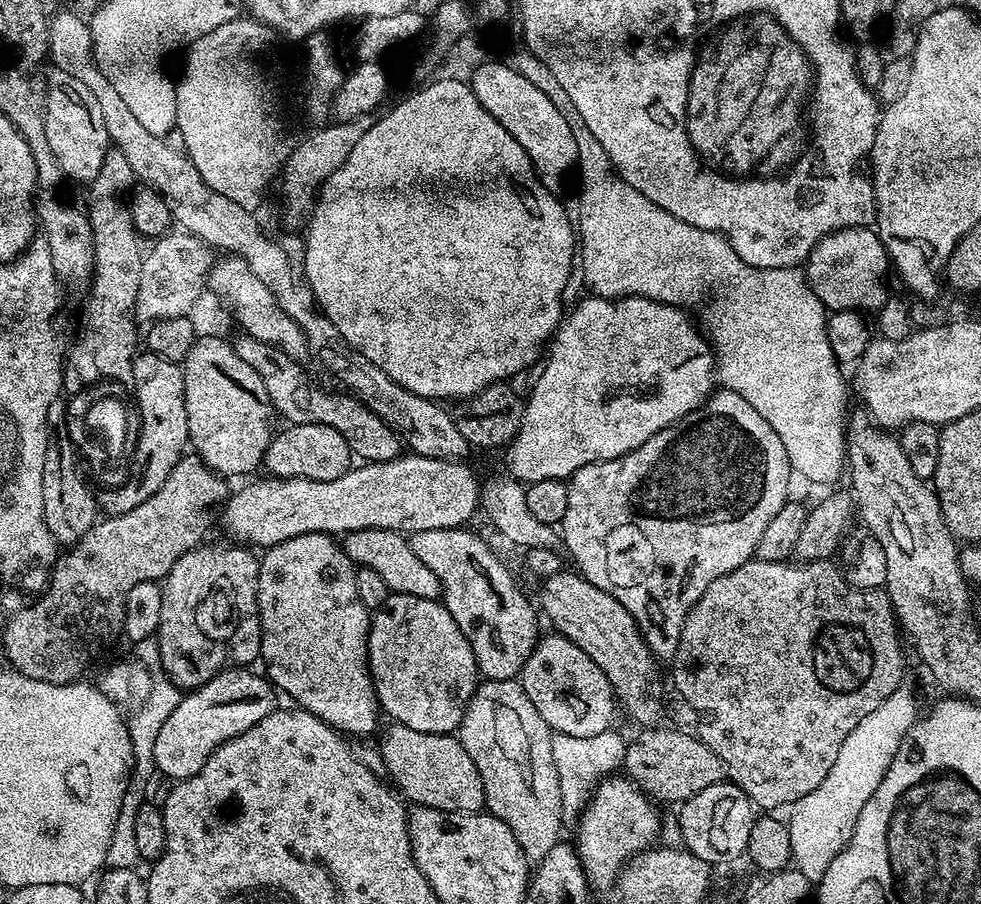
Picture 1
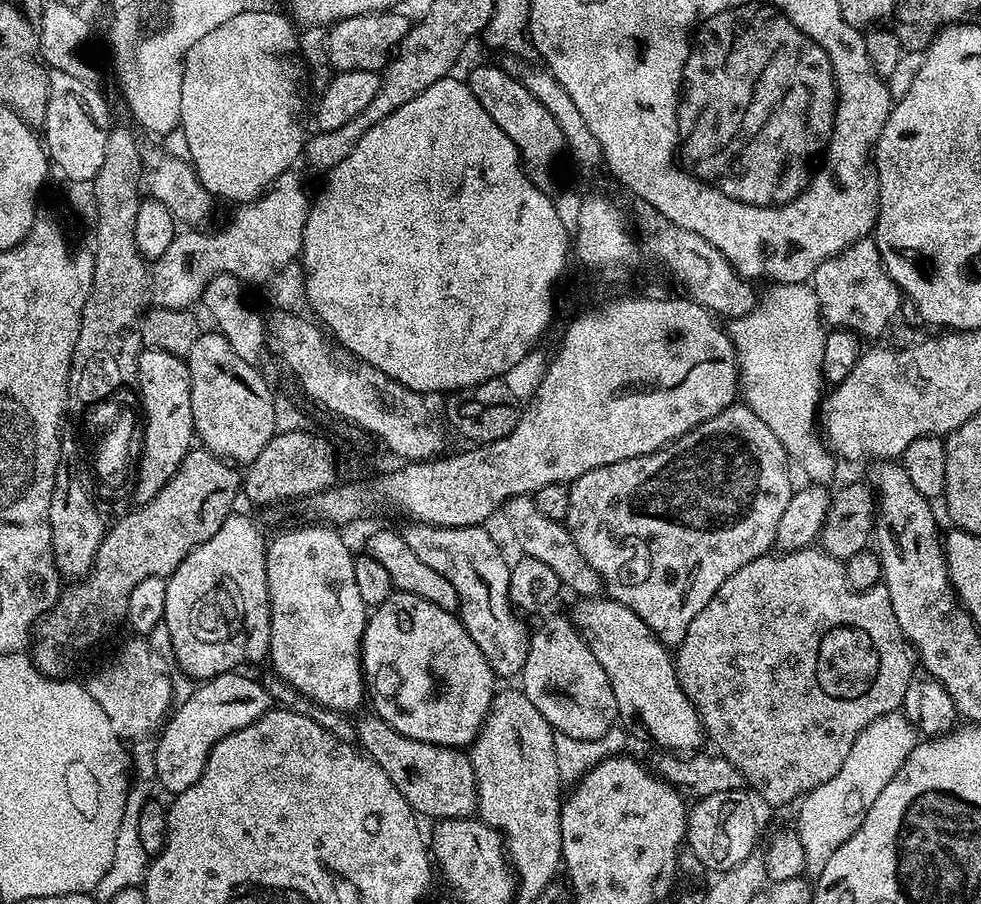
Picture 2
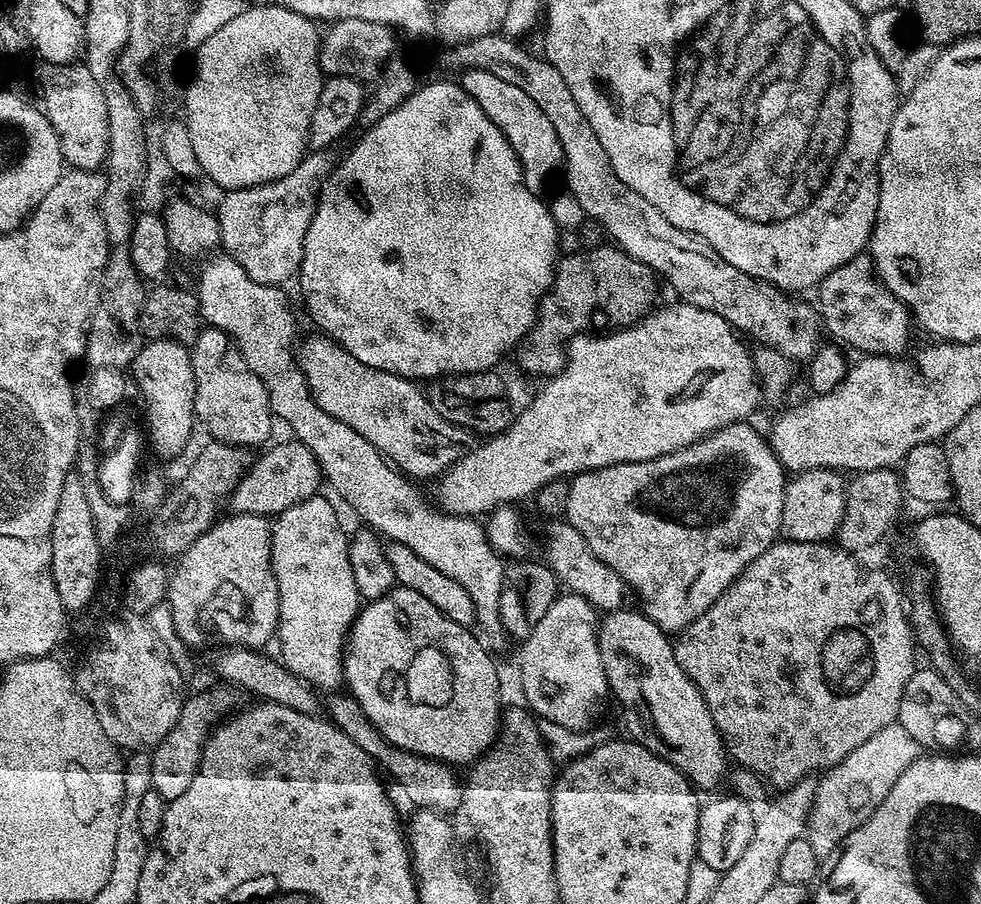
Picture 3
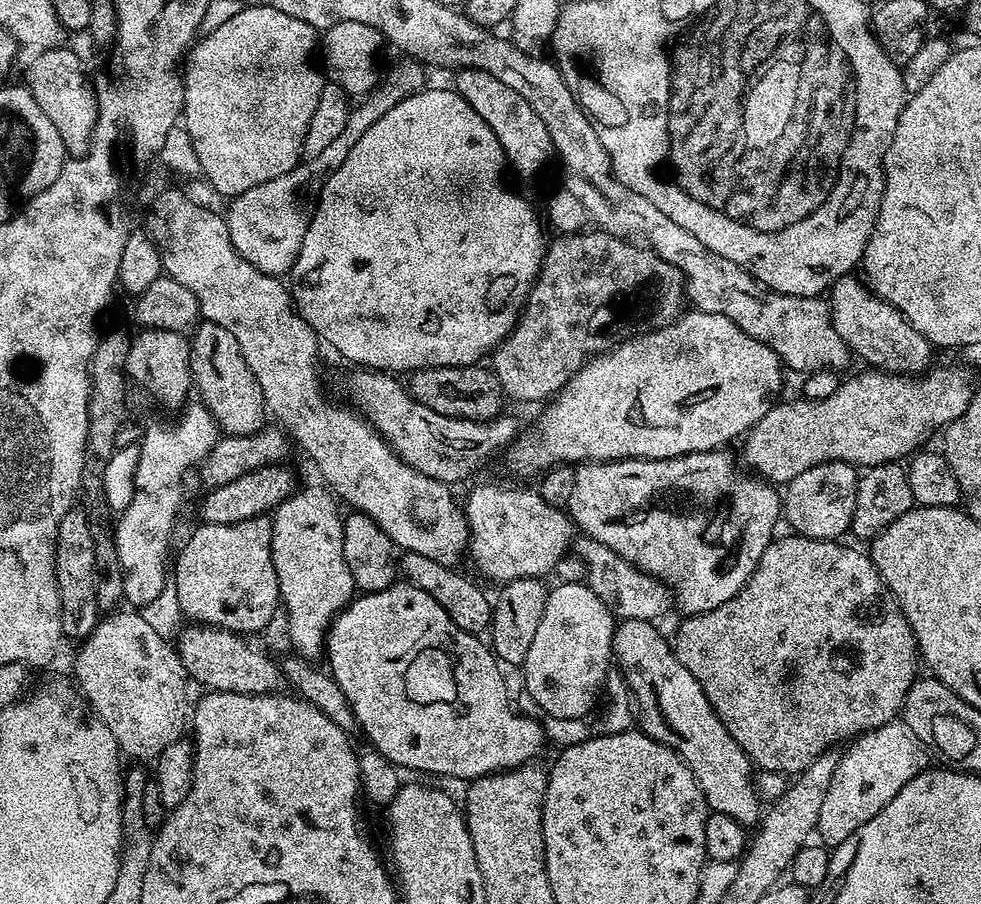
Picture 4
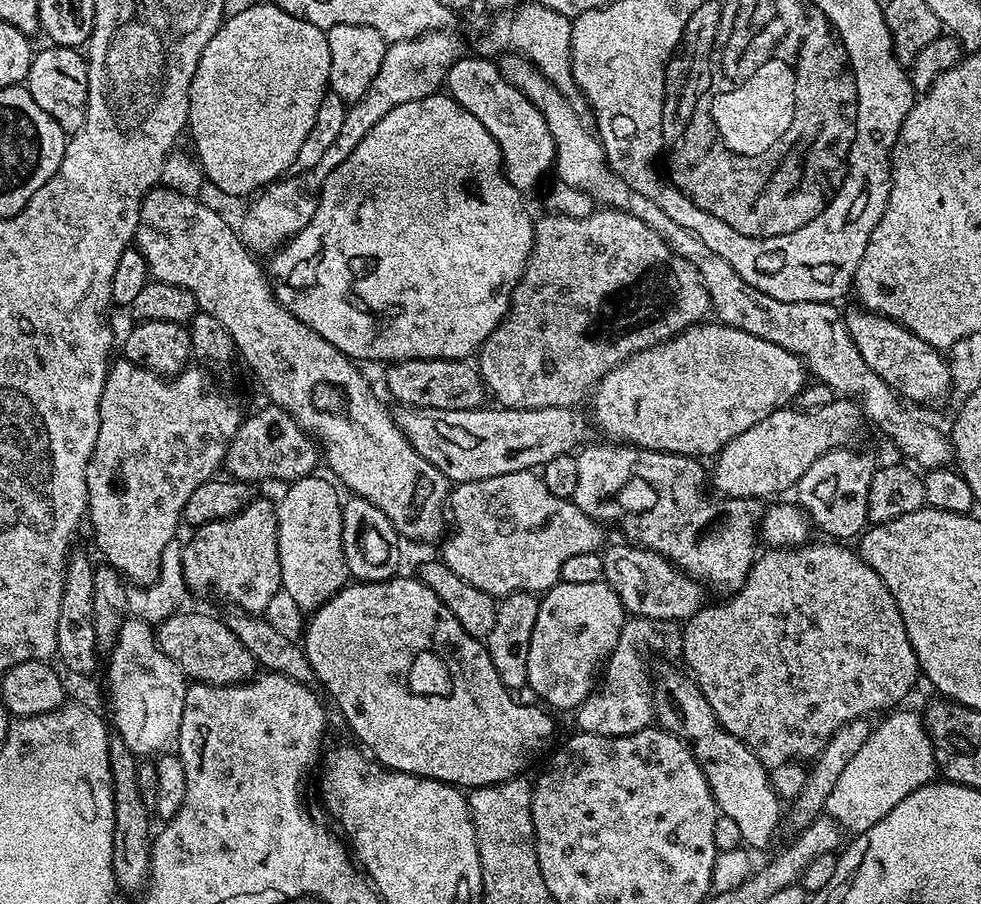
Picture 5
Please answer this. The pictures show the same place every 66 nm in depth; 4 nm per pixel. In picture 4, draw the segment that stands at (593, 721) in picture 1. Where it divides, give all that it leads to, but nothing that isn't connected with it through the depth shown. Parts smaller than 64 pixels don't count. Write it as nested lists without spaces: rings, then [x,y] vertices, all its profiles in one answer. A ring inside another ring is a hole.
[[[587,583],[580,584],[560,584],[557,588],[553,587],[548,593],[548,601],[546,602],[546,610],[542,610],[542,622],[538,622],[538,631],[534,633],[534,639],[530,641],[530,650],[526,653],[526,658],[522,665],[524,671],[524,688],[528,691],[528,696],[541,708],[544,716],[553,716],[554,718],[568,718],[583,720],[588,716],[587,712],[596,704],[596,699],[601,699],[602,689],[605,687],[608,673],[614,664],[612,655],[612,639],[616,633],[617,617],[612,609],[606,606],[606,602],[602,602],[602,598],[598,598],[598,594],[594,594],[594,590],[588,587]]]

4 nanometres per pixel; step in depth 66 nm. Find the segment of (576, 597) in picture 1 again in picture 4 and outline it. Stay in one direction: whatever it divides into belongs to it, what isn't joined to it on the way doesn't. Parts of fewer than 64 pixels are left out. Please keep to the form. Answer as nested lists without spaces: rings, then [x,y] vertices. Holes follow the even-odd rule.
[[[620,620],[616,625],[616,633],[612,639],[612,655],[619,671],[624,673],[624,681],[632,691],[632,699],[638,705],[638,728],[650,738],[662,742],[673,748],[687,764],[688,769],[703,791],[711,811],[726,814],[734,818],[745,827],[753,827],[760,818],[762,807],[752,786],[752,772],[754,768],[749,757],[730,738],[730,730],[722,726],[718,714],[710,706],[698,678],[682,666],[676,657],[676,649],[662,633],[656,629],[657,625],[651,620]]]

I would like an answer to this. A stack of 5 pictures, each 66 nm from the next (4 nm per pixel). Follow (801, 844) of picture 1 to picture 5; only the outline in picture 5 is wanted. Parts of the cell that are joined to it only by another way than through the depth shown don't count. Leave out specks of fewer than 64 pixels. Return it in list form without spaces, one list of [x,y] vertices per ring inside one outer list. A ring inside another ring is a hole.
[[[904,710],[885,715],[881,719],[885,720],[873,727],[862,750],[850,758],[834,790],[830,791],[827,815],[832,816],[845,833],[859,834],[870,830],[870,826],[882,822],[902,798],[937,779],[936,755],[923,719],[917,713],[915,716],[912,712],[900,711]]]

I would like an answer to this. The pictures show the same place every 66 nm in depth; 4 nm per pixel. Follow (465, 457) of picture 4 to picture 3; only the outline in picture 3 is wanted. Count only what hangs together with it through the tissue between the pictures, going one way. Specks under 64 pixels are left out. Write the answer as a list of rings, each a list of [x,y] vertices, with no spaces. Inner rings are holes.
[[[323,334],[315,335],[308,336],[305,340],[303,337],[299,341],[298,359],[314,402],[318,402],[318,406],[326,410],[330,418],[338,418],[338,422],[346,422],[350,430],[358,430],[358,434],[362,434],[362,438],[366,438],[370,446],[380,451],[389,464],[417,481],[428,480],[431,476],[443,477],[445,472],[460,463],[463,456],[468,455],[474,444],[473,433],[459,424],[446,422],[443,411],[430,406],[425,389],[417,381],[390,374],[386,370],[378,370],[374,366],[366,366],[366,362],[358,362],[354,354],[350,354],[335,340],[330,340]]]

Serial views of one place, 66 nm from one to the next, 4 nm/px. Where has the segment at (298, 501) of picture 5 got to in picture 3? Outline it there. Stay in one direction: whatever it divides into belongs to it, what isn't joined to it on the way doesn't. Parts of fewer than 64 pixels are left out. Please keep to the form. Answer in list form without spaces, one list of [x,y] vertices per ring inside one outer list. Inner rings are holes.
[[[324,494],[311,496],[290,506],[290,510],[281,512],[272,524],[272,569],[280,595],[278,644],[280,640],[281,648],[278,656],[298,679],[304,680],[317,690],[336,690],[341,687],[348,629],[362,607],[348,557],[349,539],[349,533],[340,529],[335,506]]]

